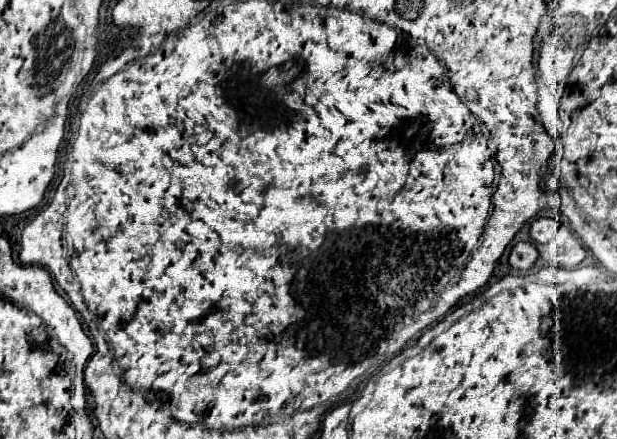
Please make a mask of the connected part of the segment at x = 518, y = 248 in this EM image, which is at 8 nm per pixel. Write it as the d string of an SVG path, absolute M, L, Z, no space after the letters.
M516 243L508 261L514 269L526 271L536 263L536 259L538 259L538 249L532 243Z

